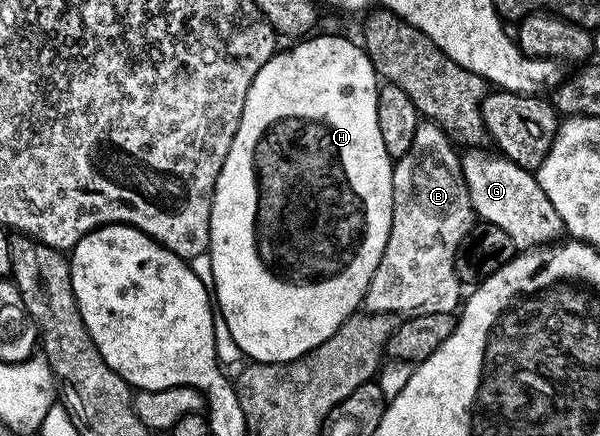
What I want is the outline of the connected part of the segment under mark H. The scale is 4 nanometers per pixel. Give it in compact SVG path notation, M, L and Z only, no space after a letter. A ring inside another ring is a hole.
M338 35L315 36L292 44L295 46L284 53L283 50L276 52L265 63L265 67L257 71L249 87L249 95L245 95L245 107L241 111L237 135L233 135L229 155L221 167L215 193L211 196L209 252L215 284L213 301L217 312L225 319L229 335L233 335L233 343L237 343L240 354L260 365L285 363L313 351L325 343L325 339L329 339L329 335L333 335L333 331L337 331L345 319L355 314L363 304L363 296L373 279L373 271L377 271L377 263L381 263L381 255L385 255L385 243L389 243L389 231L393 223L393 159L389 151L385 151L381 127L377 127L377 95L381 78L375 72L362 44L355 42L354 45L349 38Z

